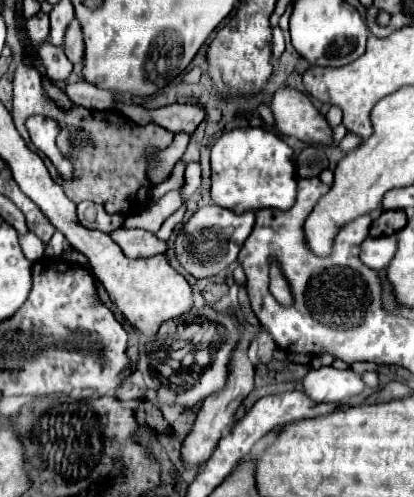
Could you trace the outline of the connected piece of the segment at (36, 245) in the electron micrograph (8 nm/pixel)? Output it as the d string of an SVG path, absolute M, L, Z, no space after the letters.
M28 233L28 235L22 235L20 237L20 245L24 249L24 255L30 259L30 261L38 261L44 257L44 249L46 249L46 243L42 239L38 239L34 233Z

